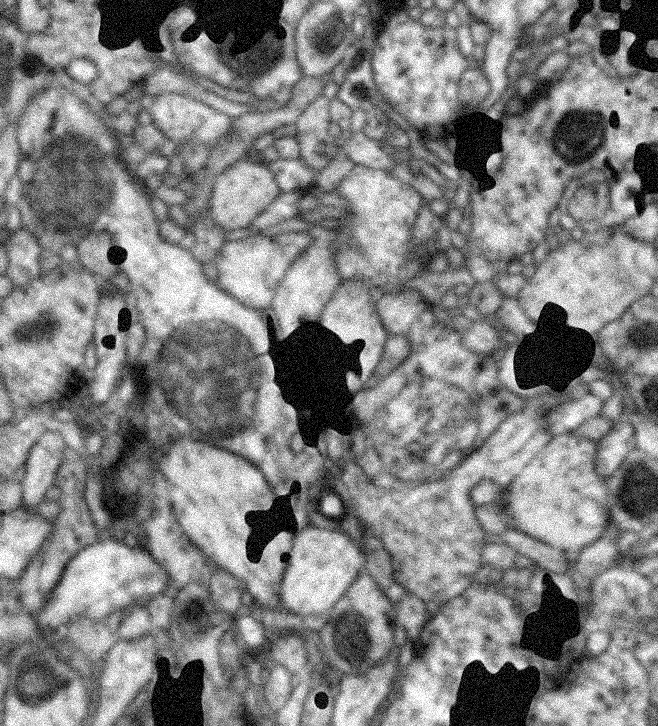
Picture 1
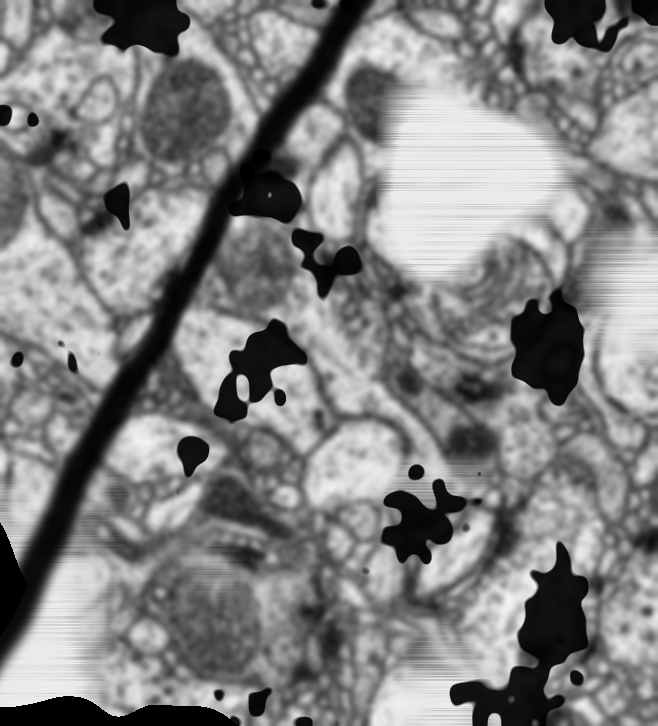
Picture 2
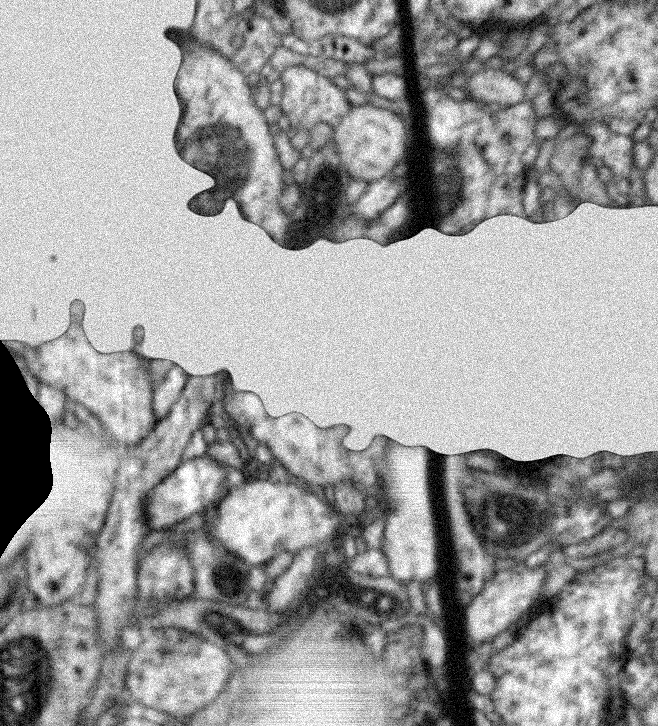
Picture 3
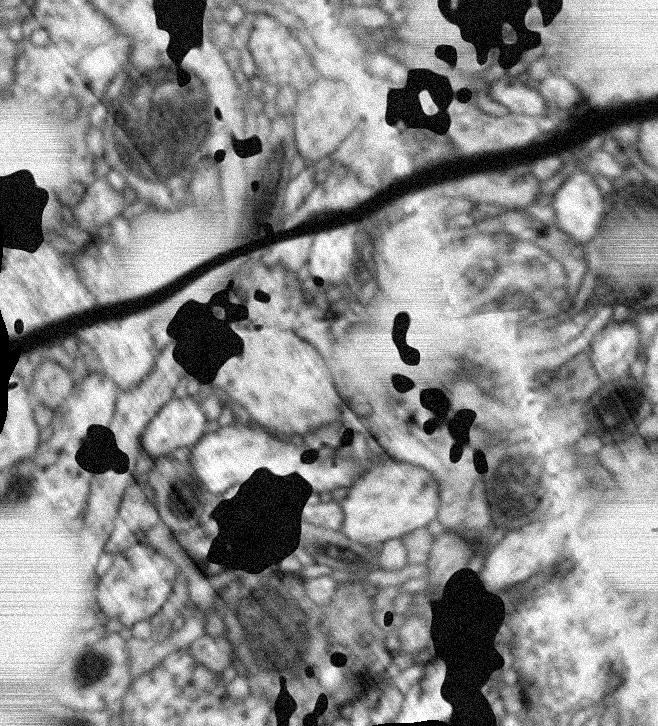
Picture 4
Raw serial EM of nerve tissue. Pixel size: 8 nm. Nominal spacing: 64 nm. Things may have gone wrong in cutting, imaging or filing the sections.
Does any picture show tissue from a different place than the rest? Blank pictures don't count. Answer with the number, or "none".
none

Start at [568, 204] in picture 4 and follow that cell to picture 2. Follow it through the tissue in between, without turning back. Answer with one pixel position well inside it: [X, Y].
[568, 213]

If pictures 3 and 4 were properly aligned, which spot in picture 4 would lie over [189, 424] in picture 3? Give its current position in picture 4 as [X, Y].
[176, 371]

